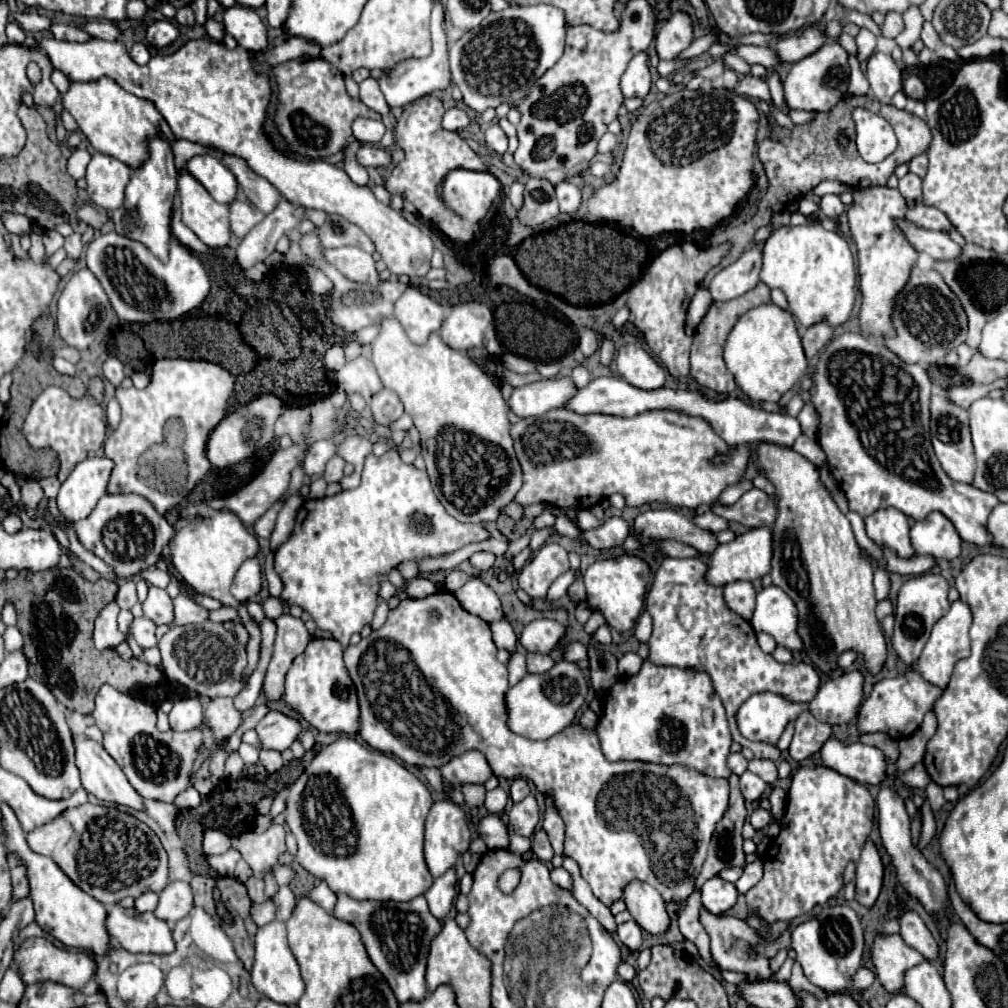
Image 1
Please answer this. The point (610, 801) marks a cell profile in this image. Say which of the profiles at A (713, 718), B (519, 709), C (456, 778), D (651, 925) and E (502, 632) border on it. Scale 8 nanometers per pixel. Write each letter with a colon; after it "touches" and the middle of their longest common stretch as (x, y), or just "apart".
A: touches (652, 762)
B: touches (520, 734)
C: touches (469, 751)
D: touches (646, 883)
E: touches (493, 637)

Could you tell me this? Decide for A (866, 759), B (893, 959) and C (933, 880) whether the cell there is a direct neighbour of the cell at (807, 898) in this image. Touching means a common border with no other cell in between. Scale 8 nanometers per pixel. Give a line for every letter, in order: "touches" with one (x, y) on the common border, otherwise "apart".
A: touches (846, 776)
B: apart
C: touches (875, 811)

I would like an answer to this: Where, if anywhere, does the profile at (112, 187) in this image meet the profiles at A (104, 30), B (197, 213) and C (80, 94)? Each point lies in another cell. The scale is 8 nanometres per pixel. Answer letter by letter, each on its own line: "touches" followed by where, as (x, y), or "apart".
A: apart
B: apart
C: touches (114, 157)

